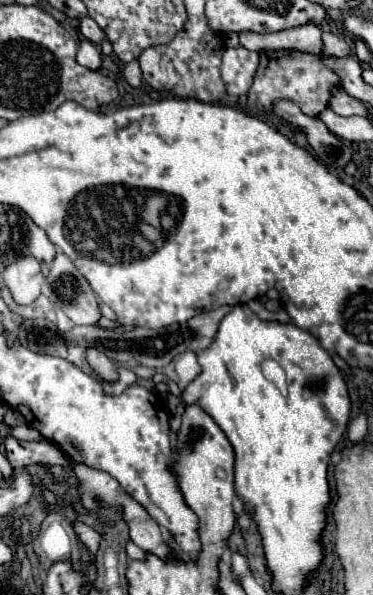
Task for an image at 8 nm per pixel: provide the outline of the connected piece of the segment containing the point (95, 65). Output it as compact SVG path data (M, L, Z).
M82 40L80 46L78 46L78 56L76 56L78 64L90 68L90 70L98 70L100 68L100 52L98 48L88 42L88 40Z

